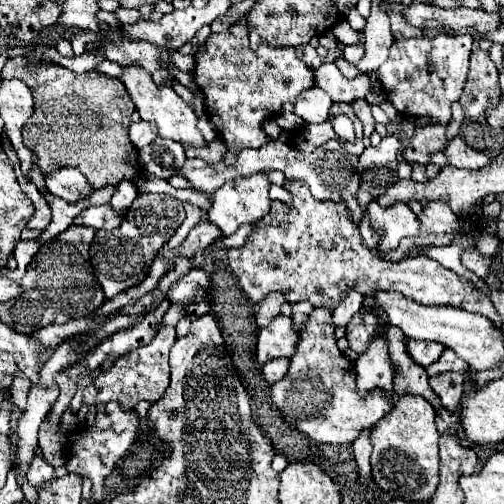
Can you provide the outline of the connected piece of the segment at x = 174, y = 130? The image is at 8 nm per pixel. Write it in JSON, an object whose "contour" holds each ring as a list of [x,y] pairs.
{"contour":[[[124,66],[120,80],[124,82],[128,94],[132,96],[132,102],[136,106],[136,110],[140,112],[140,118],[146,122],[154,122],[158,126],[158,136],[160,138],[172,138],[176,142],[182,144],[190,144],[190,146],[204,146],[204,138],[200,134],[200,130],[196,128],[196,114],[192,110],[190,104],[186,104],[172,86],[156,86],[156,82],[152,80],[152,76],[146,70],[140,70],[140,66]]]}

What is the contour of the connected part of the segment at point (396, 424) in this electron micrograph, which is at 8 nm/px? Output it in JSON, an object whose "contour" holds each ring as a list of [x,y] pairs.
{"contour":[[[408,394],[408,398],[398,398],[392,412],[388,412],[370,434],[372,440],[372,478],[376,484],[390,492],[396,498],[408,502],[428,502],[438,488],[438,430],[436,430],[436,412],[432,404],[420,396]]]}

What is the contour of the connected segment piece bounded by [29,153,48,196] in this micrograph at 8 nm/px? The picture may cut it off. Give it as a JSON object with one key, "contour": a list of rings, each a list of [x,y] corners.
{"contour":[[[35,153],[33,154],[34,154],[34,160],[32,163],[32,168],[30,169],[29,176],[31,178],[31,181],[36,185],[36,188],[40,190],[40,194],[44,196],[44,194],[48,192],[48,188],[46,188],[45,180],[42,174],[39,172],[38,168],[36,168],[36,154]]]}

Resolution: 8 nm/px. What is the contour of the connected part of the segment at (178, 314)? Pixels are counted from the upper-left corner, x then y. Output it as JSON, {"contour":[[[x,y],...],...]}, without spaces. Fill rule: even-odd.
{"contour":[[[172,306],[172,308],[168,308],[168,312],[166,312],[164,318],[162,318],[162,326],[164,326],[164,324],[176,326],[178,320],[184,318],[184,316],[186,316],[186,314],[184,314],[184,308],[182,308],[182,306]]]}

